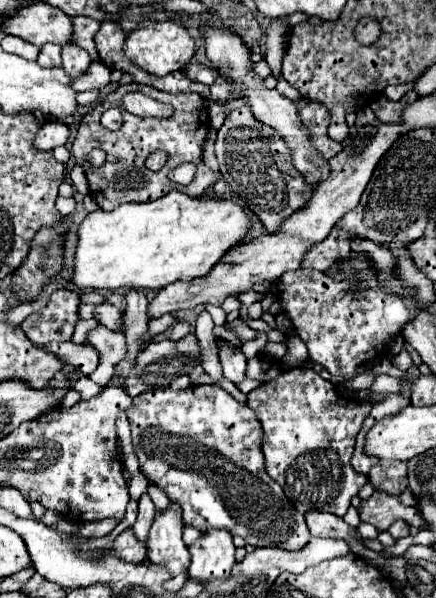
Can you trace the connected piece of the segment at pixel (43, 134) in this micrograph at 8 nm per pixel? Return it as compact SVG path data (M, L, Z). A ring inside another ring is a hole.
M47 121L43 125L43 129L39 129L33 145L39 151L53 151L55 147L65 145L67 139L69 139L69 129L67 129L65 123L61 123L61 121L51 123L51 121Z

